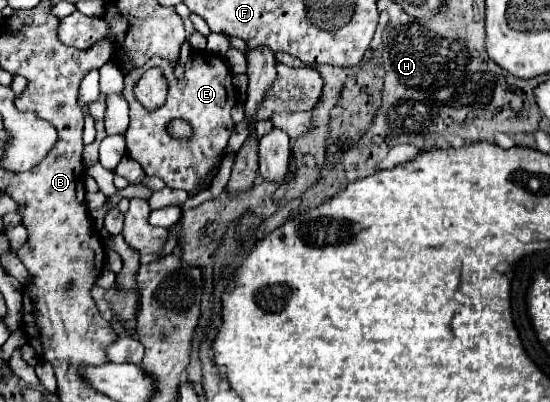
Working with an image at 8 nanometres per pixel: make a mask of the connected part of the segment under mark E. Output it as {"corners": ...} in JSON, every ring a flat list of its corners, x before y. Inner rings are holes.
{"corners":[[192,51,184,79,178,81,174,79,174,65,162,61,160,57,152,57,150,61,146,61,144,67,134,69,134,73,128,73,124,77,124,85,124,99,130,103,130,125,126,131,128,157,138,161,146,175,160,177,170,189,184,189,188,193,204,191,206,177,222,163,230,133,234,129,230,109,238,103,238,95,232,85,232,73,226,67,224,59,206,51],[152,67,162,69,164,79,168,83,168,97,162,107,150,111,142,107,142,103,134,97,134,85],[172,119,186,119,192,125,192,141,178,141,166,133,166,125]]}

